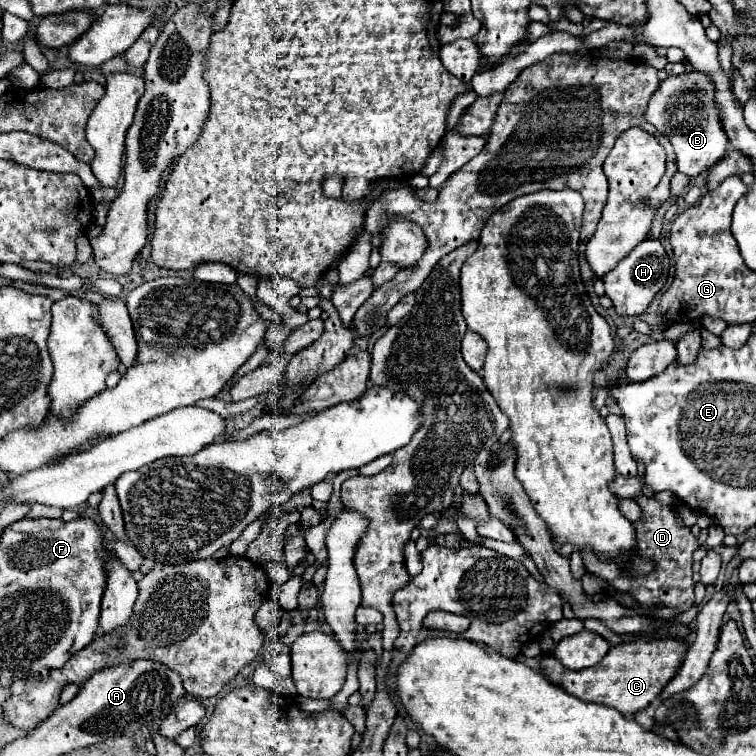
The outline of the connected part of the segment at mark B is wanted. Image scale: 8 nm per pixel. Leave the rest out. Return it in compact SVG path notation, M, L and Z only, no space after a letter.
M697 69L669 75L661 81L649 99L643 119L671 141L677 155L677 169L687 177L709 171L729 149L729 137L721 123L721 107L715 103L715 83Z

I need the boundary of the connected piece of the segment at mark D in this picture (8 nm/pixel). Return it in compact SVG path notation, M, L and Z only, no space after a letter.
M639 495L637 503L643 509L643 521L635 523L637 529L637 551L643 557L655 559L657 567L651 575L647 575L645 581L637 581L637 579L627 579L627 575L619 575L619 563L615 561L599 561L595 559L595 555L591 555L591 551L581 551L583 555L583 563L587 567L589 573L609 581L617 591L627 591L631 593L637 603L641 605L641 609L647 609L651 605L667 605L667 607L679 607L681 611L689 609L695 603L695 595L693 595L693 553L699 549L699 541L697 537L693 537L691 529L681 521L681 517L677 517L673 513L671 505L663 505L657 503L653 497L645 497Z

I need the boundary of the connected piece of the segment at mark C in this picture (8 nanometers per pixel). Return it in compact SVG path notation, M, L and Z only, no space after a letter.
M669 637L655 639L655 641L635 639L635 641L613 645L605 655L605 659L589 669L571 671L563 667L553 655L541 655L539 667L543 677L547 677L553 685L561 687L569 695L575 695L581 701L595 701L599 705L613 707L621 711L625 717L633 717L637 711L647 709L659 697L663 687L677 673L677 667L685 657L685 651L687 651L687 643Z

